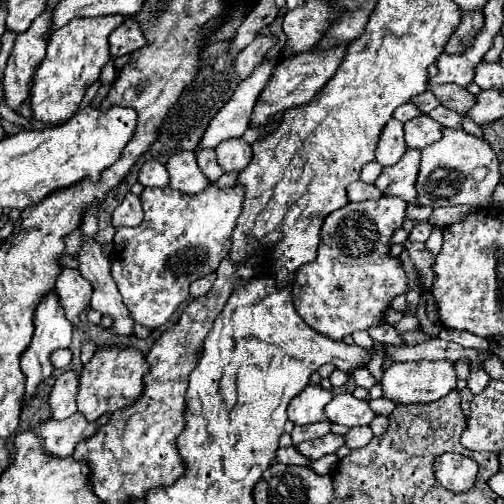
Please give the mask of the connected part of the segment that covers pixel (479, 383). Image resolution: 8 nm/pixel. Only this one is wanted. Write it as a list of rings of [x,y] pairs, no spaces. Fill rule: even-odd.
[[[473,366],[471,368],[471,376],[467,380],[467,386],[473,394],[481,394],[485,390],[485,386],[489,384],[489,376],[485,374],[485,370],[481,366]]]

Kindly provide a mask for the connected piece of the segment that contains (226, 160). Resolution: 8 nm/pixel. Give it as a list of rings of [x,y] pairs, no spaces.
[[[231,138],[231,140],[223,140],[221,144],[217,144],[215,148],[217,152],[217,158],[219,158],[219,164],[225,172],[231,172],[231,170],[243,170],[253,152],[251,152],[251,144],[247,144],[243,138]]]

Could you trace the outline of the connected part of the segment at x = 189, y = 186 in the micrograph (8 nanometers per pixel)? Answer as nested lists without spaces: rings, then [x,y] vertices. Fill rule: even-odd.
[[[177,152],[169,158],[167,170],[171,176],[171,188],[185,192],[185,194],[197,194],[209,186],[209,178],[203,176],[201,168],[197,166],[195,152]]]

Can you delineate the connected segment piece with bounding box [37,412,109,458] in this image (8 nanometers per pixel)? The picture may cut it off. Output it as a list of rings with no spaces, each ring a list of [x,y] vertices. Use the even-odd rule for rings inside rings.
[[[77,412],[67,420],[47,420],[45,424],[37,426],[37,432],[43,438],[43,446],[47,452],[65,458],[73,454],[75,446],[83,438],[93,436],[93,430],[97,430],[97,424],[103,426],[107,422],[109,422],[109,416],[101,416],[95,422],[87,422],[85,416]]]

